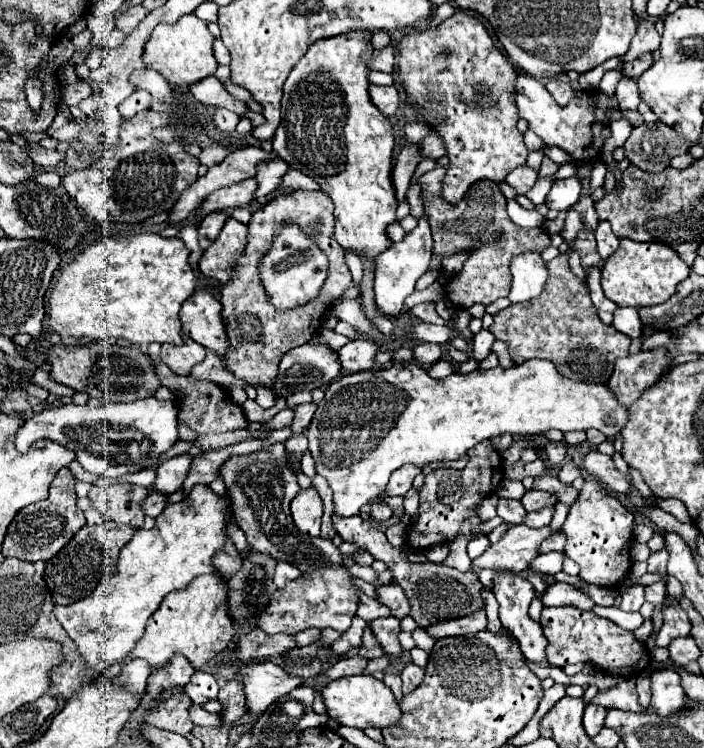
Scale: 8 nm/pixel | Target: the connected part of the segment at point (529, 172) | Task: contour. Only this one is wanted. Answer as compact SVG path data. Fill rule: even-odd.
M520 165L506 175L506 181L516 189L518 195L526 195L536 183L536 179L538 179L538 171L534 171L528 165Z

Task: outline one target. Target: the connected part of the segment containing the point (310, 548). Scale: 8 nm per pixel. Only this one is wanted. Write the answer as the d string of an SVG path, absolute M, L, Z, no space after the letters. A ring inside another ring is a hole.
M284 443L264 447L250 455L238 455L224 463L220 469L224 477L228 497L234 505L234 515L238 517L238 527L246 533L246 539L254 551L266 553L276 561L284 561L300 569L302 573L312 573L324 565L342 565L342 553L332 541L322 537L310 537L296 529L290 517L290 501L300 491L296 483L296 473L292 471Z

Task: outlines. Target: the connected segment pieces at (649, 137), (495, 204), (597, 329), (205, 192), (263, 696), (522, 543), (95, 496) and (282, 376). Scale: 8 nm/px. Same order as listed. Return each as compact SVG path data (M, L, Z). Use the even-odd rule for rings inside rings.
M642 123L632 129L624 143L626 157L644 171L662 171L676 155L688 153L684 137L664 123Z
M494 181L474 183L456 205L446 203L440 199L440 193L432 191L428 191L426 201L426 213L430 213L430 227L434 233L434 253L458 255L470 251L468 259L464 261L464 269L456 275L456 279L452 279L452 285L446 287L446 297L456 307L468 309L474 303L490 305L498 297L506 297L510 293L510 261L516 255L528 251L544 251L550 247L550 237L540 227L522 229L510 221L506 213L506 199L500 191L500 185Z
M582 225L572 247L548 263L550 281L546 283L546 289L534 301L512 303L504 311L496 313L490 331L498 341L508 345L508 353L516 365L534 357L548 359L568 379L606 383L614 369L614 361L628 355L630 339L598 319L598 313L590 301L588 283L576 277L568 265L572 251L580 255L580 263L586 273L590 273L594 267L600 267L602 259L596 249L594 229Z
M246 147L238 153L230 153L222 163L212 165L204 177L198 177L186 193L176 201L176 205L168 213L168 223L178 225L182 223L210 193L214 193L220 187L234 185L246 179L254 179L258 173L258 165L266 163L270 159L278 159L274 151L264 151L260 147Z
M262 661L262 663L254 663L254 665L242 665L242 663L222 665L216 669L214 677L218 681L220 679L244 681L248 713L246 713L246 717L242 717L242 721L236 721L234 725L242 725L242 723L256 719L282 695L288 695L292 689L306 683L302 677L294 677L294 675L286 673L280 665L276 665L272 661Z
M514 525L498 543L490 545L478 559L472 561L472 569L480 571L484 567L490 569L514 569L524 571L532 559L536 559L540 543L550 537L554 531L550 525L542 529L534 529L528 525Z
M114 483L114 485L94 485L90 491L90 501L106 519L134 525L136 529L154 527L154 519L144 519L142 503L148 497L150 489L132 485L132 483ZM144 521L144 525L142 525Z
M302 345L282 355L278 375L272 381L276 397L288 397L316 387L326 387L340 375L338 355L326 345Z

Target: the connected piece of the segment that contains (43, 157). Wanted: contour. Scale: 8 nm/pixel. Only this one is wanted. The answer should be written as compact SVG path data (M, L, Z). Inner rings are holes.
M28 143L28 145L30 145L30 157L32 157L32 161L34 161L38 167L54 169L54 167L64 159L64 153L42 149L38 143Z

